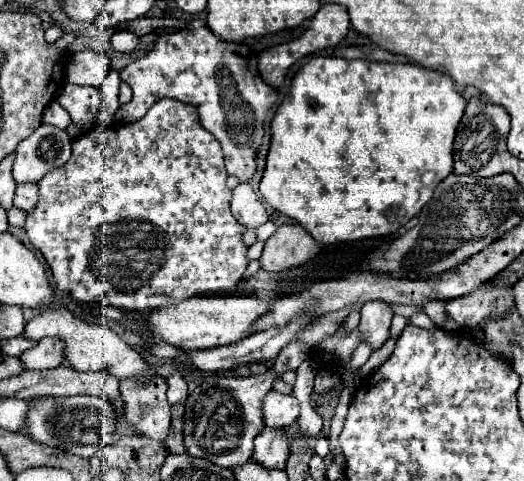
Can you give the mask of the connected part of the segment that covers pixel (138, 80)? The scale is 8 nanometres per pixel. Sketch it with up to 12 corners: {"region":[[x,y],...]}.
{"region":[[201,19],[121,71],[139,121],[163,97],[191,103],[249,181],[277,91],[245,45]]}

